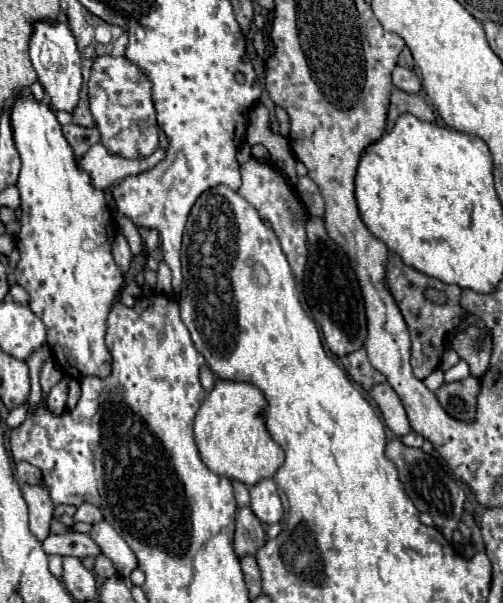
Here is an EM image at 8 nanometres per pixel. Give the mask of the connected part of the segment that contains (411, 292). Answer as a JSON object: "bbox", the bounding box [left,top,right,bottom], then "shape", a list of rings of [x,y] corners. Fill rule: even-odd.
{"bbox":[386,254,464,380],"shape":[[[390,254],[388,258],[388,268],[386,268],[386,282],[388,288],[392,292],[392,296],[398,302],[398,308],[402,310],[402,316],[408,324],[410,336],[412,336],[412,368],[414,368],[414,376],[424,380],[426,376],[432,374],[432,370],[436,370],[440,366],[442,360],[442,352],[444,352],[444,340],[446,336],[460,324],[460,320],[464,318],[464,310],[458,306],[458,298],[462,288],[460,286],[450,286],[444,284],[432,276],[426,276],[410,266],[406,266],[402,262],[402,258],[398,254]],[[426,286],[434,286],[438,290],[444,290],[448,296],[448,304],[446,306],[436,306],[430,300],[424,298],[424,288]]]}

